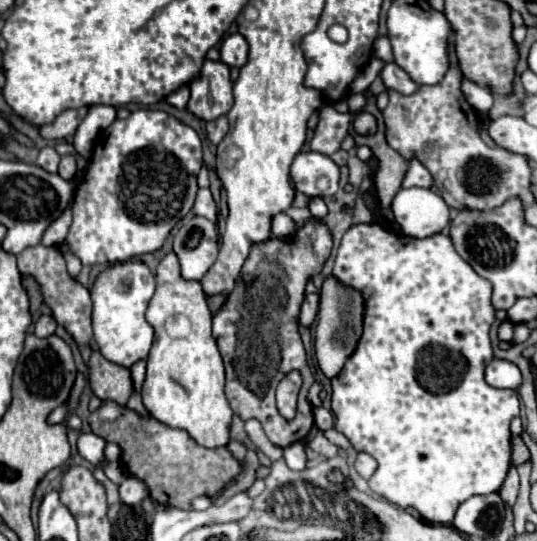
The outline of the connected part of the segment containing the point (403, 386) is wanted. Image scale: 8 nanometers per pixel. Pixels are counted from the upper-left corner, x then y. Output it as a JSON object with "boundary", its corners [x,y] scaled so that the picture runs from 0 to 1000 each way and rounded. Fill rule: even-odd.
{"boundary":[[[663,414],[655,418],[626,466],[622,484],[622,514],[637,521],[637,529],[659,529],[682,551],[682,588],[674,595],[674,625],[667,628],[667,640],[659,654],[644,665],[641,680],[629,695],[618,699],[618,762],[626,769],[626,795],[637,799],[667,835],[685,835],[700,847],[704,869],[685,887],[689,906],[704,917],[719,921],[723,928],[745,935],[745,939],[771,939],[782,946],[782,954],[808,969],[838,969],[845,957],[849,939],[886,913],[916,913],[927,909],[935,898],[942,872],[950,865],[950,776],[968,765],[968,739],[957,721],[927,721],[901,706],[901,680],[920,662],[916,640],[912,640],[912,606],[920,599],[920,566],[912,558],[916,529],[898,510],[890,510],[872,484],[864,484],[853,466],[845,462],[838,440],[831,433],[808,433],[797,440],[760,440],[760,436],[737,436],[723,425],[715,425],[708,414]]]}

